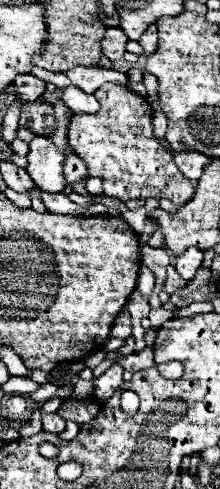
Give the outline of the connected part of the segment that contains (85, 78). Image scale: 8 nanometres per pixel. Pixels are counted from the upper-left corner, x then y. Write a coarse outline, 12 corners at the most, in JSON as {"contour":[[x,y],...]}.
{"contour":[[72,68],[74,86],[94,94],[102,84],[128,84],[128,76],[104,68]]}

